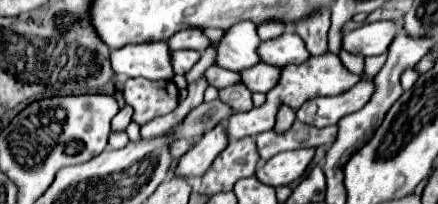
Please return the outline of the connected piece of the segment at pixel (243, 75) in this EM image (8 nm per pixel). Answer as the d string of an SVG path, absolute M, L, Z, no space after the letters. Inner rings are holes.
M258 64L258 66L252 66L250 70L242 70L238 74L240 74L240 82L246 84L252 92L266 94L270 88L276 86L276 82L280 78L280 68Z

